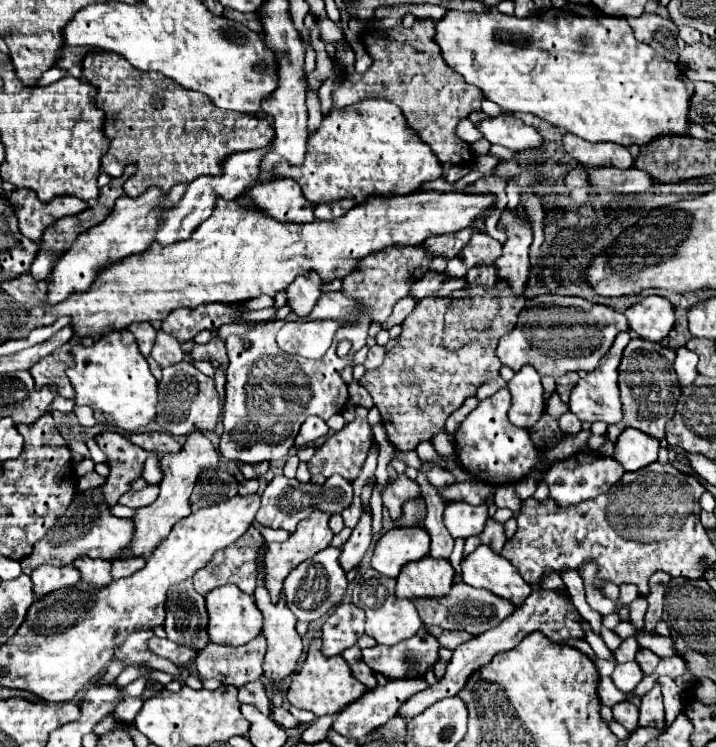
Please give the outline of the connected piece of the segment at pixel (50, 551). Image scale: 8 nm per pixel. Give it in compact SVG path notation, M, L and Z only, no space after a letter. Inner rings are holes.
M87 490L81 494L81 502L71 502L67 514L57 520L57 526L49 530L49 534L39 540L31 552L31 556L21 560L21 568L25 574L31 574L41 564L71 564L75 558L89 556L89 558L103 558L113 560L119 556L135 538L135 522L131 518L117 518L105 506L101 506L101 494L93 494Z

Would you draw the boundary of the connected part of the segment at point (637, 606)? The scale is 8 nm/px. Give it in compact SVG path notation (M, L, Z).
M639 596L637 600L633 600L633 602L629 604L629 612L631 612L629 620L633 622L633 626L643 628L643 616L645 616L645 612L647 612L647 600L645 600L643 596Z

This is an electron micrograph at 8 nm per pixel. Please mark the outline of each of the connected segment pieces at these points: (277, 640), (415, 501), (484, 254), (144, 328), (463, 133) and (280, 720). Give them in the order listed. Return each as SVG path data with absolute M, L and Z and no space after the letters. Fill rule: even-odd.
M263 540L261 548L259 548L259 556L257 556L257 588L255 588L255 604L257 608L261 610L265 622L263 622L263 634L267 638L267 656L265 656L265 662L263 662L263 670L265 670L265 680L271 682L271 684L277 684L279 680L283 680L285 676L289 676L293 670L295 670L295 664L301 656L301 636L297 634L295 630L295 622L297 618L293 616L293 612L287 608L287 598L285 598L285 592L281 592L281 598L279 602L273 602L269 592L267 592L267 586L265 586L265 552L267 552L267 542Z
M411 498L411 500L405 500L403 502L403 508L401 508L401 516L395 522L395 526L419 526L423 524L423 520L427 518L427 506L425 506L425 500L421 498Z
M473 232L471 242L453 260L449 260L445 270L453 276L465 276L467 270L477 264L493 264L501 256L501 250L503 244L493 240L489 234Z
M139 322L139 324L131 324L129 330L135 336L141 354L147 356L153 348L153 342L155 342L155 328L149 322Z
M463 118L463 120L459 122L459 126L457 126L457 136L459 136L461 140L465 140L467 144L473 144L475 140L481 140L481 138L483 138L483 136L479 134L477 126L475 126L469 118Z
M273 708L273 720L279 724L279 726L285 726L285 728L295 728L299 726L299 722L289 714L289 710L285 708Z

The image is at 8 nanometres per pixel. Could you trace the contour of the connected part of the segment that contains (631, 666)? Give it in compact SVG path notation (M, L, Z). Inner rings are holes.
M627 662L627 664L617 664L613 674L611 674L611 680L615 682L615 686L621 690L621 692L631 692L635 690L635 686L641 682L643 678L643 670L639 666L639 662Z

